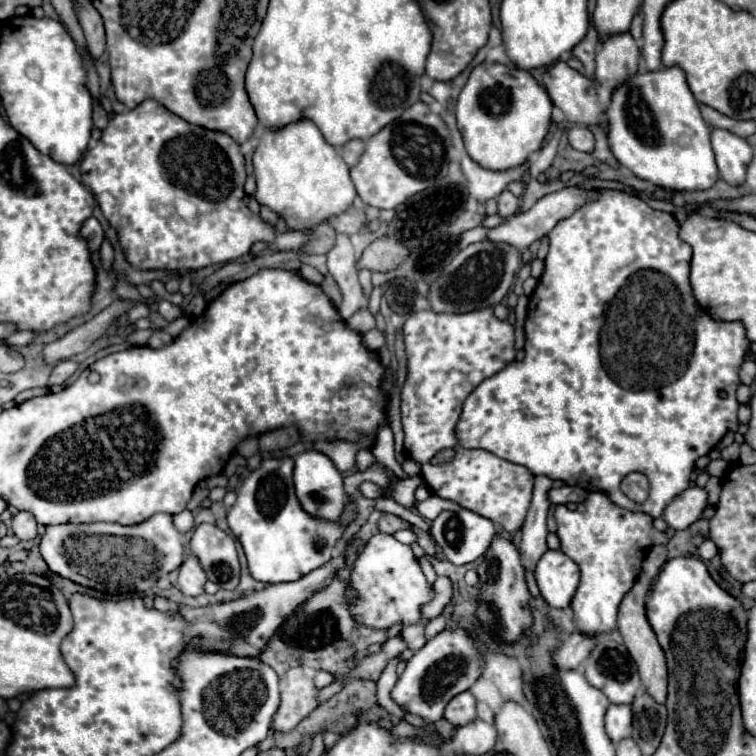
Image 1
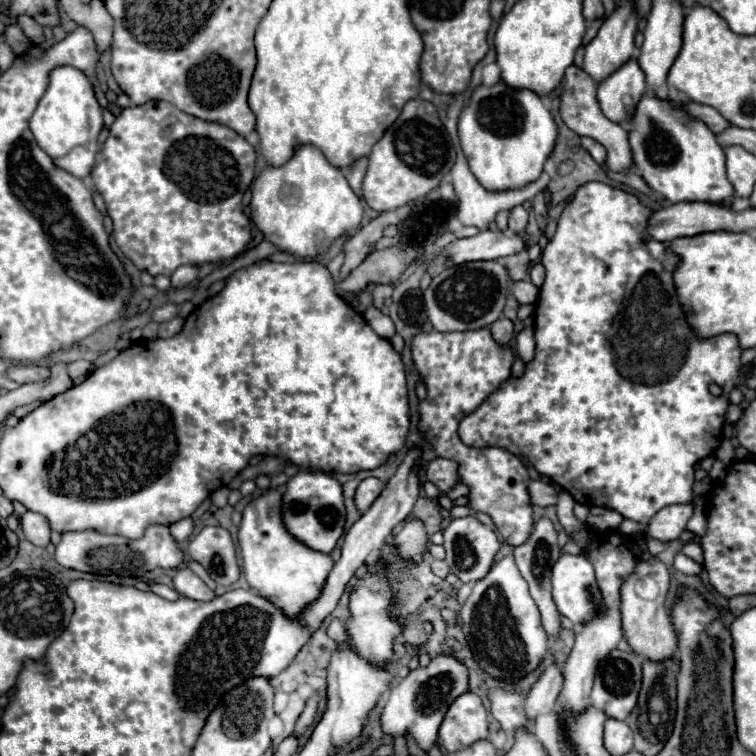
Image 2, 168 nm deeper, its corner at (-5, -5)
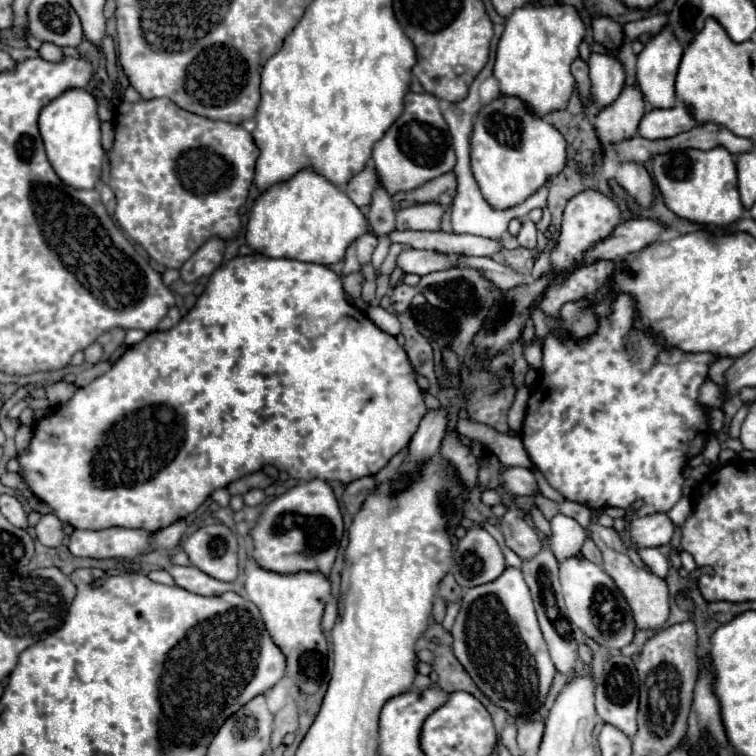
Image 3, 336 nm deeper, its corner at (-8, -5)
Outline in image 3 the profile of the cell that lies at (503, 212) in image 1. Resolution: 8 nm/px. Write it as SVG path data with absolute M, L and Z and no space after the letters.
M522 220L522 228L520 228L520 232L518 232L518 242L520 242L520 246L524 246L524 248L536 248L536 226L534 226L534 222L532 220Z

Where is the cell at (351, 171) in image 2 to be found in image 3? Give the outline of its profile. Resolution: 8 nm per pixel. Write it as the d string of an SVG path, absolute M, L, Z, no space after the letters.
M366 166L362 172L352 176L352 180L344 186L344 192L356 206L362 208L370 204L374 188L376 188L376 170L372 166Z

